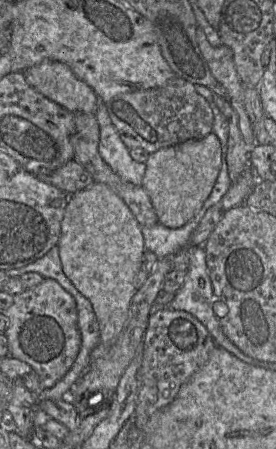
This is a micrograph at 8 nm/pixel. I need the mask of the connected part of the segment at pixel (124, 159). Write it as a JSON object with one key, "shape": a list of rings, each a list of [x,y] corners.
{"shape":[[[100,103],[96,111],[100,139],[98,151],[106,164],[124,181],[141,186],[146,172],[146,163],[133,160],[130,149],[124,144],[113,125],[106,103]]]}

